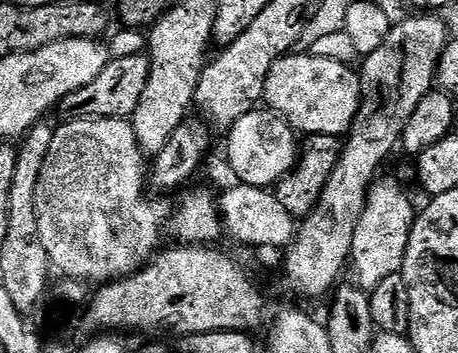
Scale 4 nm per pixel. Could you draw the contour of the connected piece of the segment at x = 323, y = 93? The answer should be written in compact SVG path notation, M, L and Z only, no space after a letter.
M296 51L273 62L265 82L263 100L276 116L287 121L296 133L307 136L338 136L350 132L351 123L357 118L363 97L363 81L349 63Z

